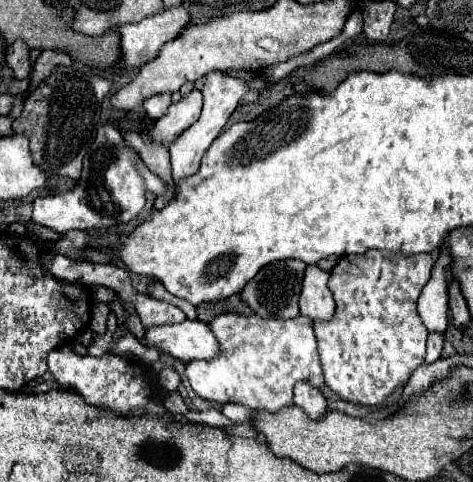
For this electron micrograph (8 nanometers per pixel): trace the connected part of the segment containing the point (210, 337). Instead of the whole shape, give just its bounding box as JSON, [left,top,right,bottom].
[146,320,220,360]

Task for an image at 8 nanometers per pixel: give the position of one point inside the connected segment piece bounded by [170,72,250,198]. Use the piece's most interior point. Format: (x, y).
(222, 94)

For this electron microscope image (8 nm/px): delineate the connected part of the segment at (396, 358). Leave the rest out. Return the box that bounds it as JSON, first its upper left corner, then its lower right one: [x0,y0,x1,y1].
[314,250,434,406]

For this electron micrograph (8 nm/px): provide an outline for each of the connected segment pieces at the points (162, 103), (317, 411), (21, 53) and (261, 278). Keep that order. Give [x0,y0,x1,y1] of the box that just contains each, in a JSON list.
[[144,94,170,120],[294,384,326,420],[6,40,32,80],[248,260,306,318]]

